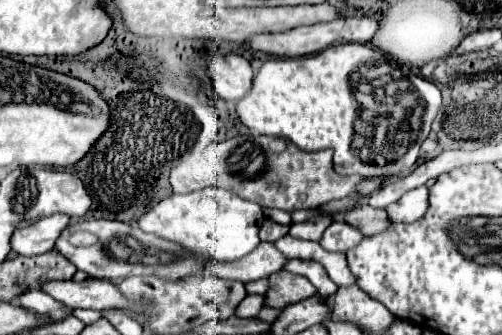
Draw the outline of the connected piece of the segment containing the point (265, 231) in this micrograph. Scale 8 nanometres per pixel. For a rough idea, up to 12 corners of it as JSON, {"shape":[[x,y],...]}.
{"shape":[[273,220],[261,224],[261,242],[275,242],[289,232]]}

